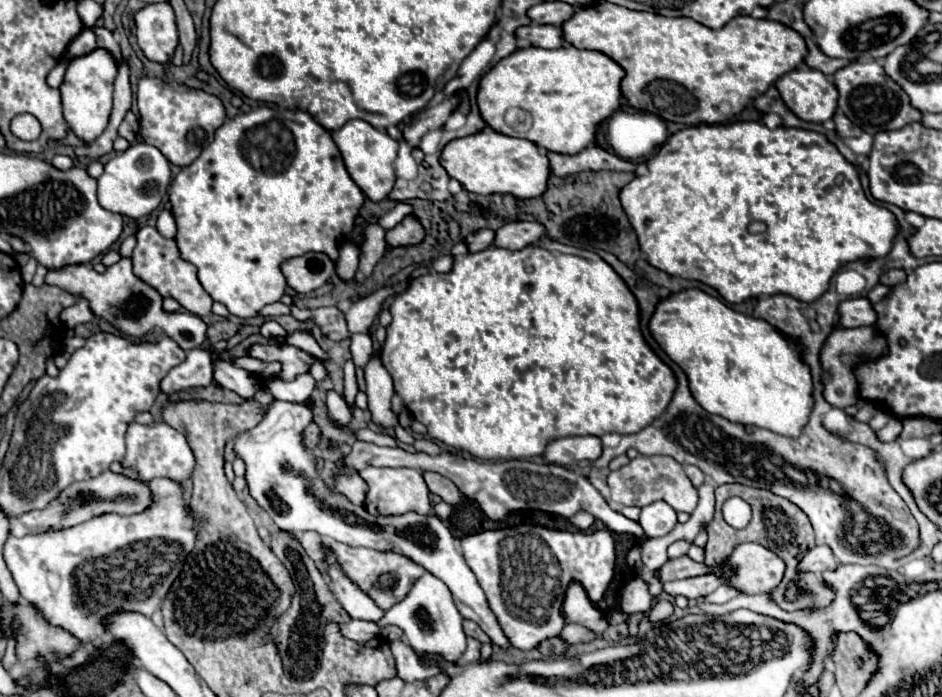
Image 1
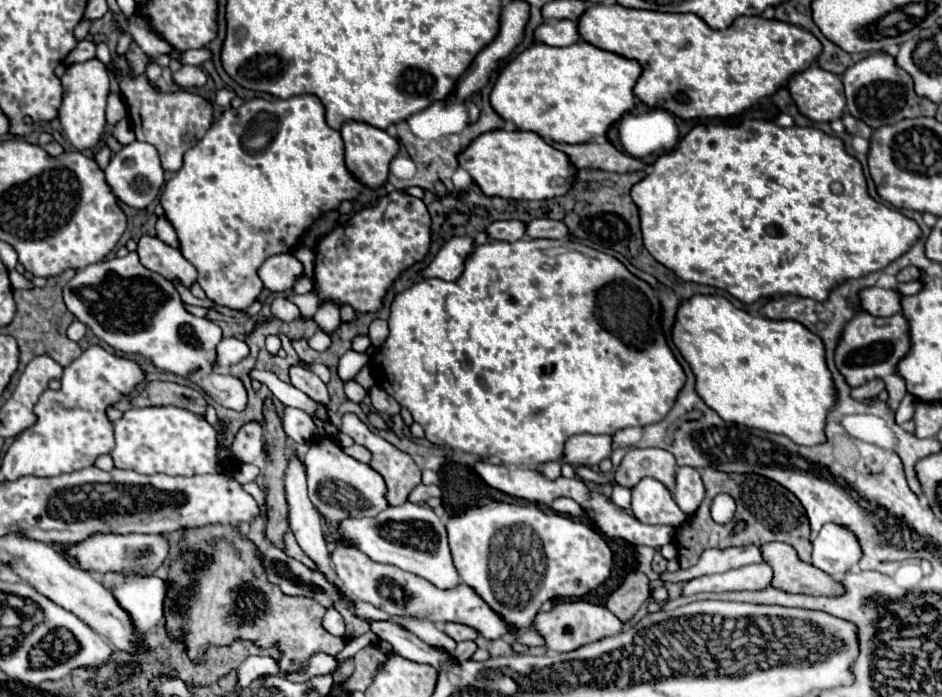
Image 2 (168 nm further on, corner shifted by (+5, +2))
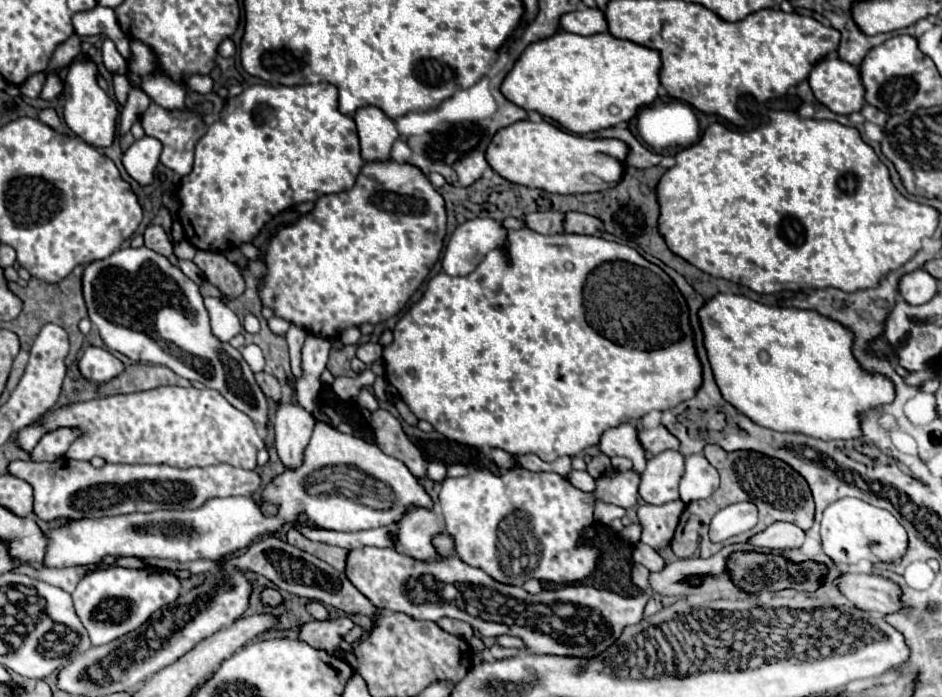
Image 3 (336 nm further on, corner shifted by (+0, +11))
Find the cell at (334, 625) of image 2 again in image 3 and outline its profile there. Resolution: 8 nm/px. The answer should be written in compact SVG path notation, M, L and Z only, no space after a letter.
M308 601L308 603L306 603L306 611L308 611L314 619L320 619L320 621L324 621L324 619L328 617L328 611L326 611L324 605L318 603L318 601Z

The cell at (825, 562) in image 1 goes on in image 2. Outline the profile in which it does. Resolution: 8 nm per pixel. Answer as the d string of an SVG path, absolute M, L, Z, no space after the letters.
M825 524L813 542L811 564L825 570L829 576L839 578L861 558L857 538L839 524Z

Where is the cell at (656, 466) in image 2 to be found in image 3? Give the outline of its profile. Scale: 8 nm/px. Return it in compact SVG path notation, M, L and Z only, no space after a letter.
M658 425L654 429L640 429L638 437L646 449L648 459L652 459L654 455L658 455L666 449L678 449L678 439L664 425Z

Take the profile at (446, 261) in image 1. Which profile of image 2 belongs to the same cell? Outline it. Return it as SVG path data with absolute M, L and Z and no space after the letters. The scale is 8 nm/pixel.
M451 238L435 256L435 260L421 270L423 278L457 280L463 272L463 262L473 250L473 238Z

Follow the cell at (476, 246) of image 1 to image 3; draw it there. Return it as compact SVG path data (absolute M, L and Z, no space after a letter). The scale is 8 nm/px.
M542 211L542 213L524 215L528 229L532 229L536 233L546 233L546 235L564 233L564 219L566 219L566 215L560 211Z

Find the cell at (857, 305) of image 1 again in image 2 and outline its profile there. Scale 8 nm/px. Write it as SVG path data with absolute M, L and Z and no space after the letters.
M863 288L859 292L861 310L873 314L873 316L893 316L901 312L899 306L901 296L895 290L883 290L883 288Z

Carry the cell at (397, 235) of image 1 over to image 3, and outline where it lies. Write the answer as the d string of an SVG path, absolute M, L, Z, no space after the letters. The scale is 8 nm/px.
M392 159L370 161L370 163L364 163L364 167L358 173L356 183L354 183L354 187L350 191L322 195L316 201L316 205L314 205L314 209L310 213L302 215L296 223L284 225L284 227L280 227L276 231L276 235L270 239L270 245L266 249L266 275L264 275L262 285L258 289L258 297L262 301L262 307L270 307L276 317L282 317L288 323L294 323L294 325L302 327L304 331L308 331L308 333L312 333L316 337L322 337L322 339L334 339L334 337L340 335L342 329L348 329L348 327L360 327L364 323L378 325L382 321L394 317L396 313L400 313L404 309L404 305L408 303L408 299L424 283L424 279L428 277L430 269L434 267L434 263L440 257L444 235L446 235L446 207L444 207L444 199L434 189L434 185L430 183L430 179L426 175L416 165L410 165L410 163L396 163Z

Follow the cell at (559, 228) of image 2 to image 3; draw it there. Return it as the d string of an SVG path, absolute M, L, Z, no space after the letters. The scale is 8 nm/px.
M566 213L566 223L564 223L568 233L580 233L580 235L596 235L602 229L602 221L598 217L586 215L586 213Z

